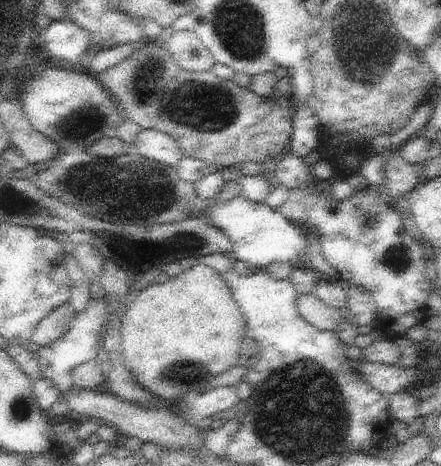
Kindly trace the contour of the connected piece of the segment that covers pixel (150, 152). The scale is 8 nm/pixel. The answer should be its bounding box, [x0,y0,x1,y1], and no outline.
[132,129,184,167]

